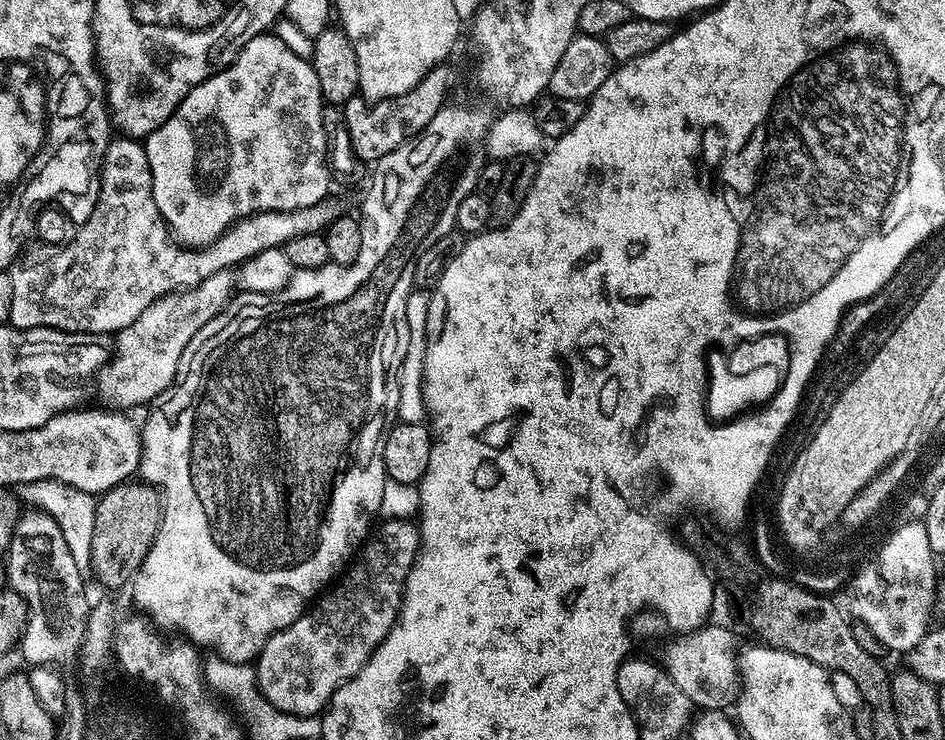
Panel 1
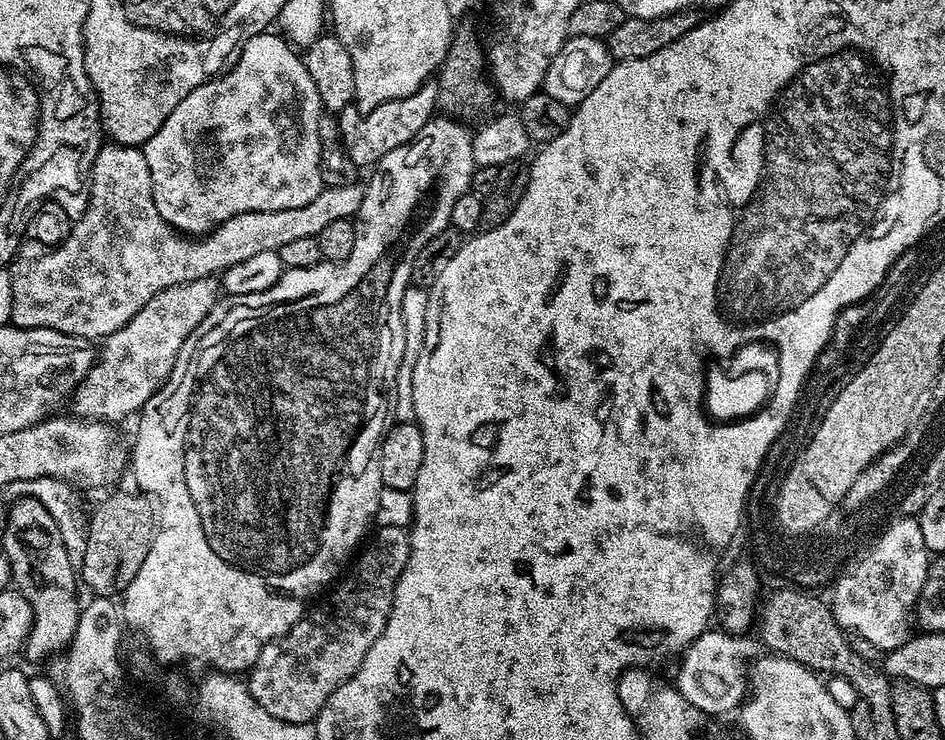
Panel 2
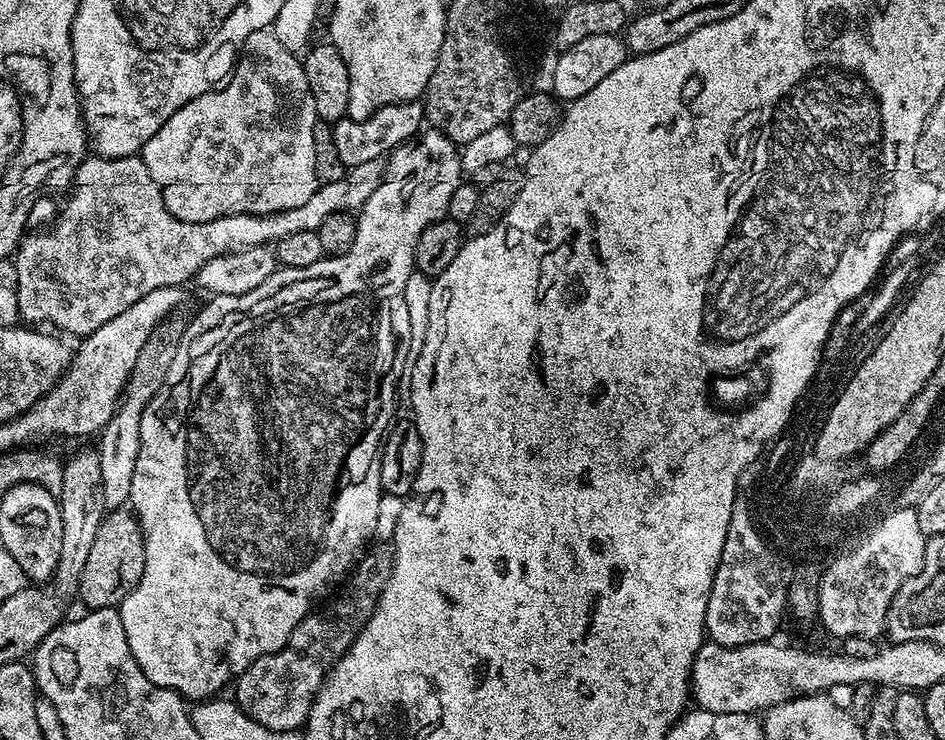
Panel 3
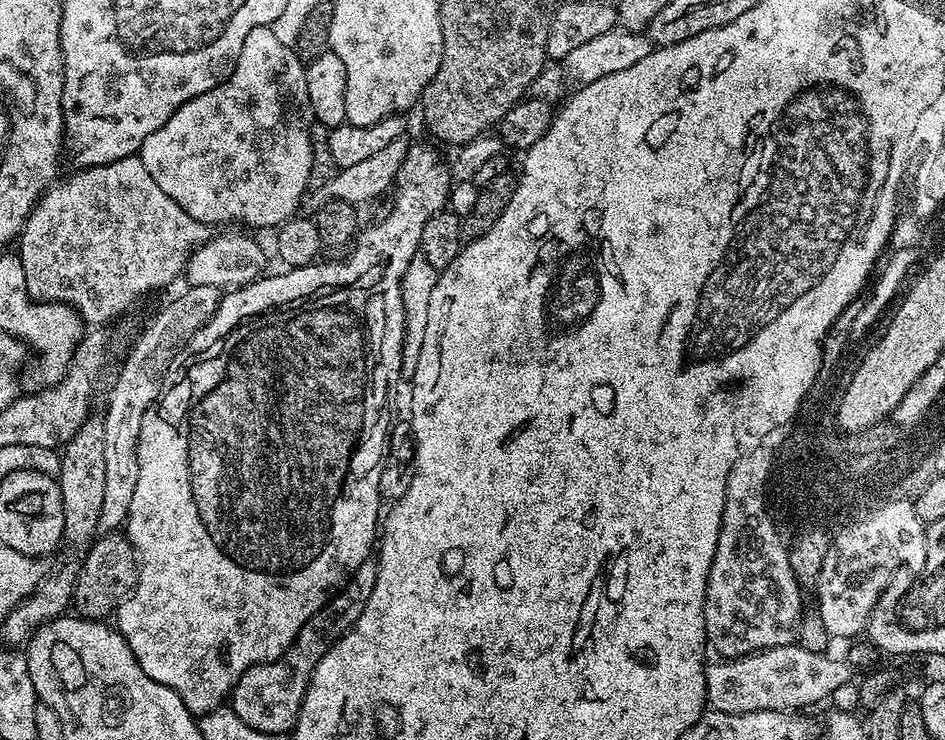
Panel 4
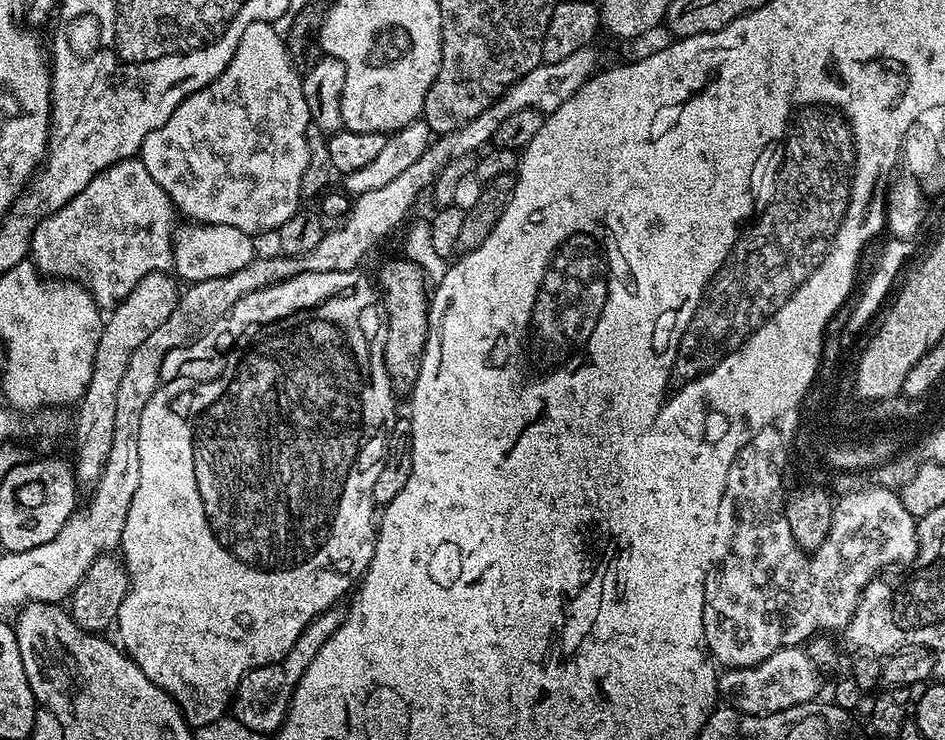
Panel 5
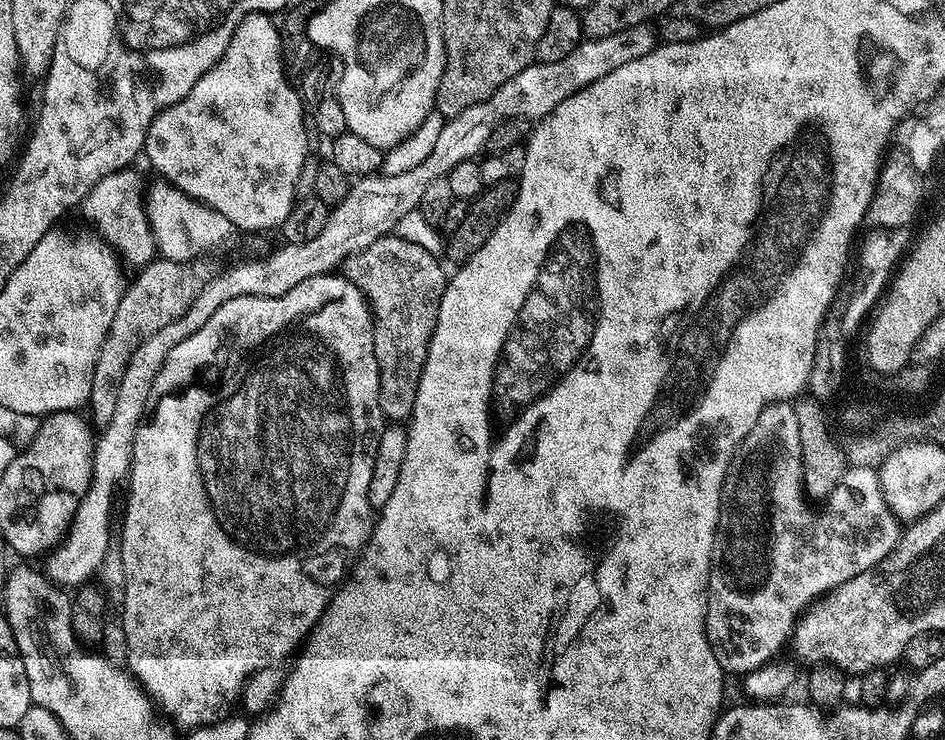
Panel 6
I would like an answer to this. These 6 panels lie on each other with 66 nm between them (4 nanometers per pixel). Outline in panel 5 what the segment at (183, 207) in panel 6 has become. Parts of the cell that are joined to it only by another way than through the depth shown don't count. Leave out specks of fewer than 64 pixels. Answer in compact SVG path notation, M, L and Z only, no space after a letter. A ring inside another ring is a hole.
M182 224L175 229L172 237L172 263L175 275L181 281L184 279L184 282L197 284L206 278L222 278L226 274L234 274L234 270L242 270L242 266L257 259L258 251L256 252L256 244L252 241L255 239L249 233L221 224Z

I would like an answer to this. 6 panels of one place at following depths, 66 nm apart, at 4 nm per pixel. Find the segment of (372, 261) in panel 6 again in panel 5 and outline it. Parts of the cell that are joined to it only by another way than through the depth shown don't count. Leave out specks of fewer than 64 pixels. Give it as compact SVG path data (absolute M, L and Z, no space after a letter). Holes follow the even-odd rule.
M399 259L390 261L381 270L378 288L382 293L382 311L386 317L384 338L386 374L392 383L393 393L404 392L404 394L408 394L416 385L422 354L428 341L430 296L427 291L424 293L424 284L426 285L424 269L410 259Z

